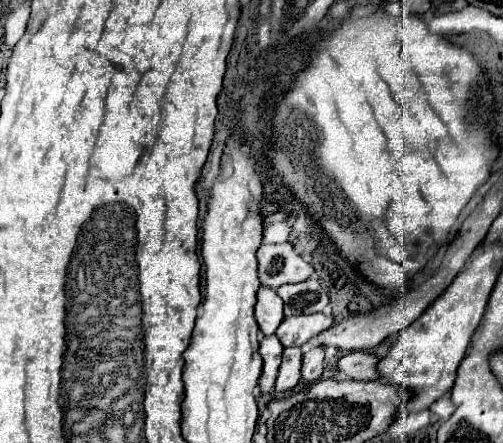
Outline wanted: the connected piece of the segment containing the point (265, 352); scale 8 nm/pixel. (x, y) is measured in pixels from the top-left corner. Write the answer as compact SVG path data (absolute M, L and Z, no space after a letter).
M265 336L261 340L261 358L263 358L263 372L259 378L259 388L263 394L269 394L273 390L275 378L277 378L277 368L281 364L281 354L283 354L283 346L281 342L273 336Z

